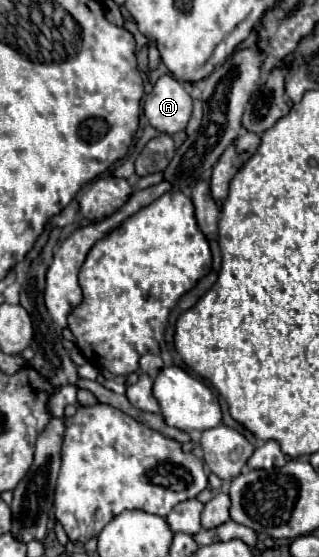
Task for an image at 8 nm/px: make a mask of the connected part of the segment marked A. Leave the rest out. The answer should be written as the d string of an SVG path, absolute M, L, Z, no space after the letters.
M163 75L147 95L143 113L157 133L175 135L185 129L191 117L191 107L193 101L185 87L177 79Z

